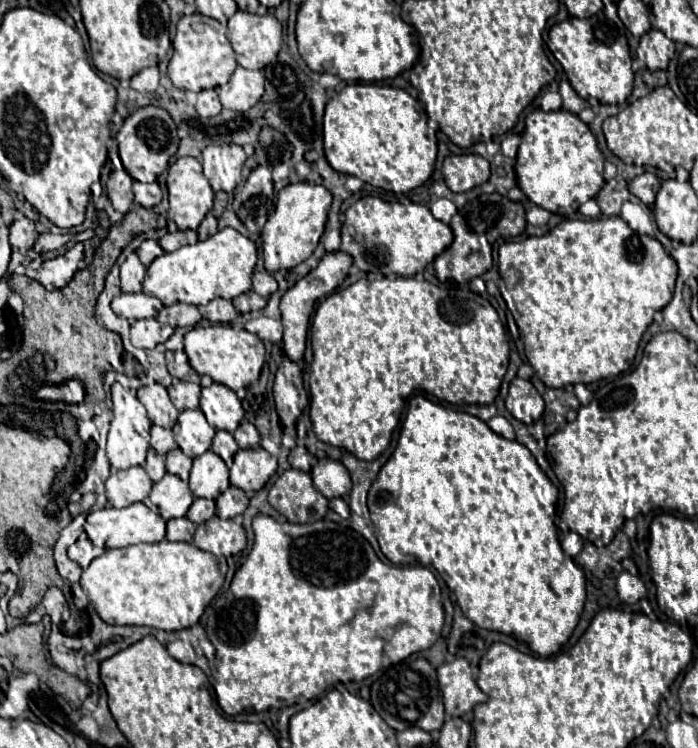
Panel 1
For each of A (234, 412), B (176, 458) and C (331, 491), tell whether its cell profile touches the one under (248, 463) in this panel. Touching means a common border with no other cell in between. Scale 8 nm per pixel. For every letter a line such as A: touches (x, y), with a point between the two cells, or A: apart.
A: apart
B: apart
C: apart

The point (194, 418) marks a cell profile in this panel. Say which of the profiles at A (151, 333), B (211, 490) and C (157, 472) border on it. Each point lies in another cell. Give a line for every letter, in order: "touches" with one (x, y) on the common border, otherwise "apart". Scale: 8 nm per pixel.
A: apart
B: touches (202, 454)
C: apart

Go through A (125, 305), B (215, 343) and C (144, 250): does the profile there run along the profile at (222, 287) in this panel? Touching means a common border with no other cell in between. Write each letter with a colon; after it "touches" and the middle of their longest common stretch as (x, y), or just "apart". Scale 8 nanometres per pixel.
A: touches (154, 296)
B: apart
C: touches (155, 258)

